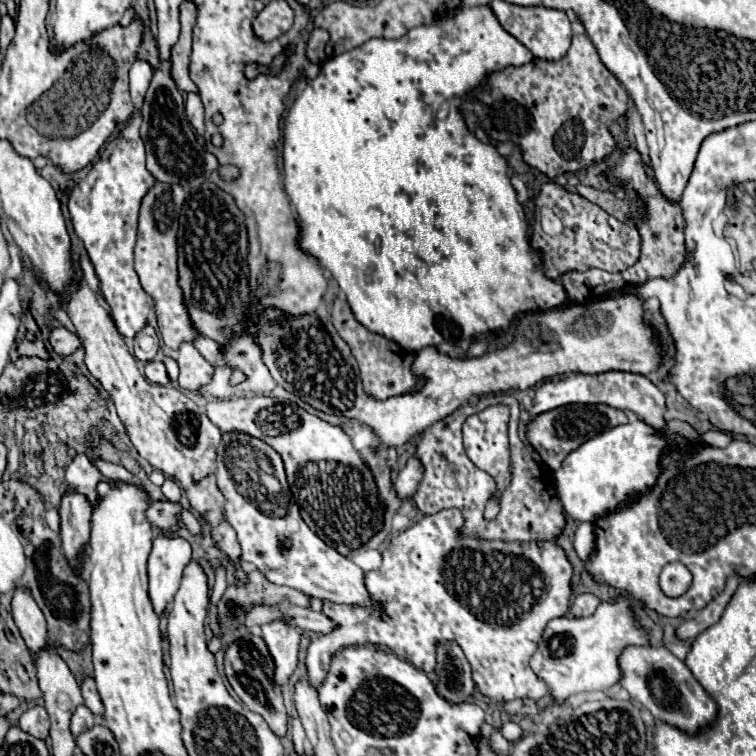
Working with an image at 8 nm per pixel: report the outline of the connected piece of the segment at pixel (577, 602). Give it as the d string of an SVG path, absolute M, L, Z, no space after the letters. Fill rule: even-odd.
M584 593L584 595L578 595L570 607L570 615L572 617L590 617L596 607L598 607L598 597L590 595L590 593Z

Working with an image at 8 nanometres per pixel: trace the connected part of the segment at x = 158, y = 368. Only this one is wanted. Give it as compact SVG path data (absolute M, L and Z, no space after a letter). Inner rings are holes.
M162 361L148 362L144 367L146 371L146 379L152 381L152 383L158 383L158 385L166 385L170 379L168 379L168 373L166 373L166 367Z

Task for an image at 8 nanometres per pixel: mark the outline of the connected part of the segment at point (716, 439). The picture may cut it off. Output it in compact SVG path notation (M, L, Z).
M710 429L710 431L702 433L702 439L704 439L708 445L716 445L716 447L726 447L726 445L732 443L732 435L722 433L722 431L716 431L716 429Z

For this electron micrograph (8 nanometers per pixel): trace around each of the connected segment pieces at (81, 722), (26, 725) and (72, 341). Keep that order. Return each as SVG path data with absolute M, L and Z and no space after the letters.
M80 705L74 715L72 715L72 735L78 737L82 731L88 731L96 725L96 717L94 713L86 707L86 705Z
M30 707L28 711L22 713L20 721L18 721L20 729L24 729L26 733L38 737L38 739L48 739L48 713L44 707Z
M52 329L50 343L52 343L52 349L64 357L72 355L76 349L82 347L82 339L68 329Z

